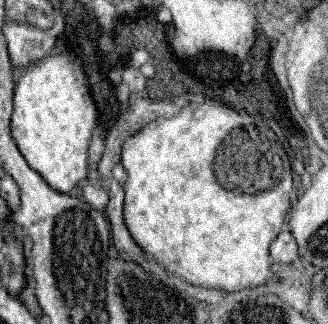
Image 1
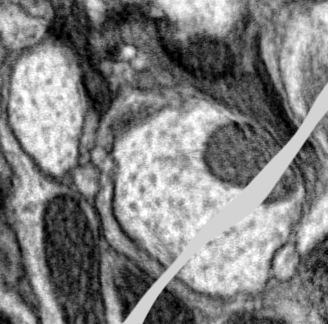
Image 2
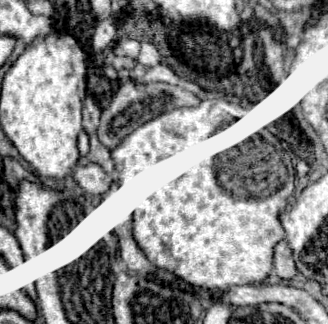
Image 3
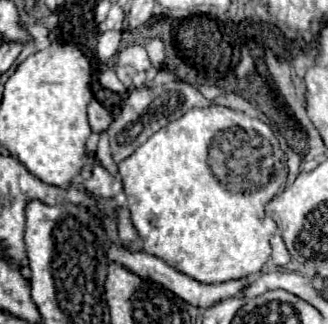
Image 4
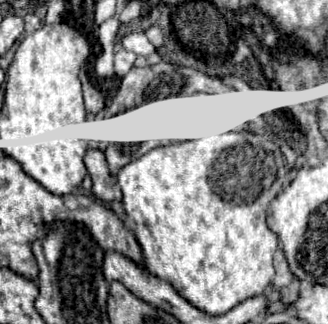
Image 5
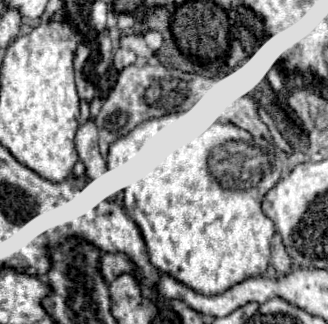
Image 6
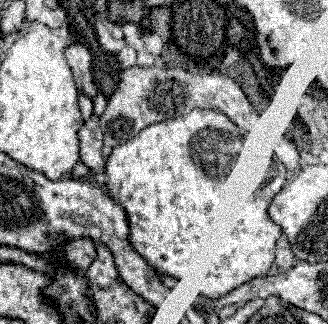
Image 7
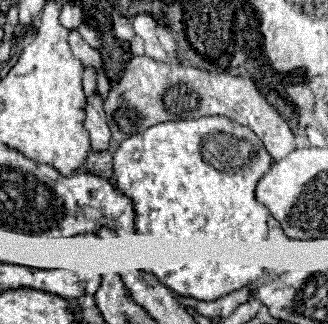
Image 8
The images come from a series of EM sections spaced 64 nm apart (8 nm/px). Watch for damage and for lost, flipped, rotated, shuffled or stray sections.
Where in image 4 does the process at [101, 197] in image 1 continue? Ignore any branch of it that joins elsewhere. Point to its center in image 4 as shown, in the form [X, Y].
[102, 183]

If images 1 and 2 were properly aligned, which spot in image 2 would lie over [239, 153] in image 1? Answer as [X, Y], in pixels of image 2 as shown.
[234, 149]

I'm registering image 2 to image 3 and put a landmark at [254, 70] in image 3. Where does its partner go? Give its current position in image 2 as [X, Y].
[250, 68]

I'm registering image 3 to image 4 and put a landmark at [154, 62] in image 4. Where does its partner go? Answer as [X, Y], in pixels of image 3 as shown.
[151, 57]

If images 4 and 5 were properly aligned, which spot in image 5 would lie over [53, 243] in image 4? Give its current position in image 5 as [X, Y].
[56, 252]

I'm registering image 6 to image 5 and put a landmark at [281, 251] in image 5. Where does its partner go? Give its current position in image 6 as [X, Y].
[279, 238]

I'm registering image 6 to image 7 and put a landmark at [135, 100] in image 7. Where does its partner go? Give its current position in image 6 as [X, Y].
[132, 94]

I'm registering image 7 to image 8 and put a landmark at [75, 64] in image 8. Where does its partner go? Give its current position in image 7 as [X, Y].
[66, 70]

